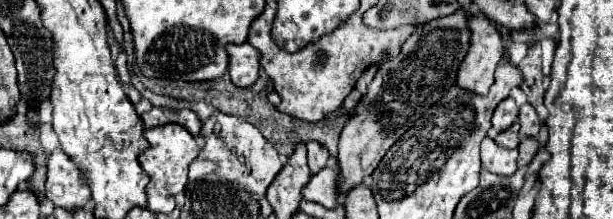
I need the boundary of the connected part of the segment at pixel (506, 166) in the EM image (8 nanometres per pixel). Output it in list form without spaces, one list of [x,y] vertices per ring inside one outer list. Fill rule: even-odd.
[[[486,137],[482,141],[480,159],[482,159],[482,167],[488,169],[490,173],[514,175],[516,173],[516,157],[518,157],[518,149],[498,147],[490,137]]]

